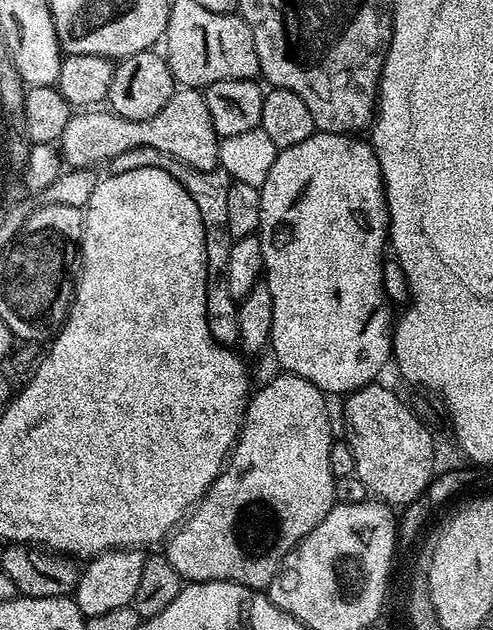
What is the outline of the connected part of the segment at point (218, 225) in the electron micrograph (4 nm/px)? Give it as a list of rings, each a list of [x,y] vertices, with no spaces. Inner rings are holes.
[[[134,147],[133,150],[123,151],[108,163],[111,173],[124,173],[126,169],[156,168],[166,170],[174,179],[182,182],[185,190],[194,199],[198,212],[202,217],[204,237],[206,238],[207,256],[207,288],[206,288],[206,314],[207,325],[210,328],[211,336],[220,344],[229,346],[239,341],[240,331],[238,330],[238,302],[233,299],[230,290],[227,289],[224,276],[226,272],[227,259],[230,254],[230,246],[233,238],[228,233],[227,223],[227,195],[232,179],[227,172],[221,168],[214,171],[198,171],[185,163],[178,162],[172,155],[156,150],[154,147]]]

